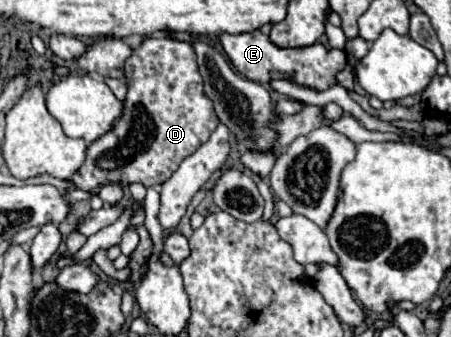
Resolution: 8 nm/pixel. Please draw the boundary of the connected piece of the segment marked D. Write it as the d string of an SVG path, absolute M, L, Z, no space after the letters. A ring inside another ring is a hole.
M147 36L145 42L133 50L131 58L125 62L127 98L125 110L111 132L95 140L87 148L87 158L83 166L69 178L79 190L91 190L103 182L141 182L143 186L163 184L179 164L191 156L201 144L205 144L211 132L219 126L211 100L203 92L203 78L197 70L197 56L189 42L181 42L169 36Z

